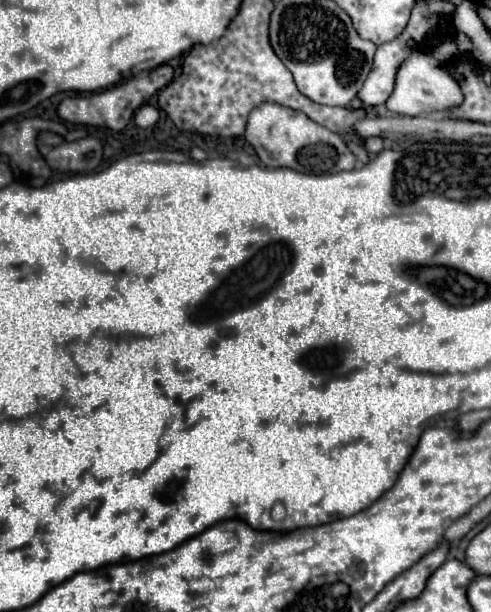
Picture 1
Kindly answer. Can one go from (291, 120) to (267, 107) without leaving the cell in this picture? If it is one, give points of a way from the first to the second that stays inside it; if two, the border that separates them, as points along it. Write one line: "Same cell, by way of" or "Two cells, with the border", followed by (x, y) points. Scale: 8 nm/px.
Same cell, by way of (279, 116)

